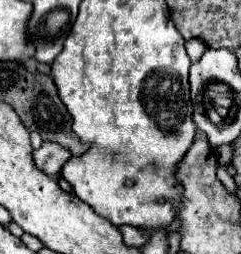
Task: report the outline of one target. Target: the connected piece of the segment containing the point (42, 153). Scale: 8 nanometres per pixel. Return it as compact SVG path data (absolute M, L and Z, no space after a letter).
M43 143L37 151L33 151L33 161L37 165L37 169L41 169L47 175L57 175L61 171L61 167L69 161L71 153L63 147L59 147L57 143Z

